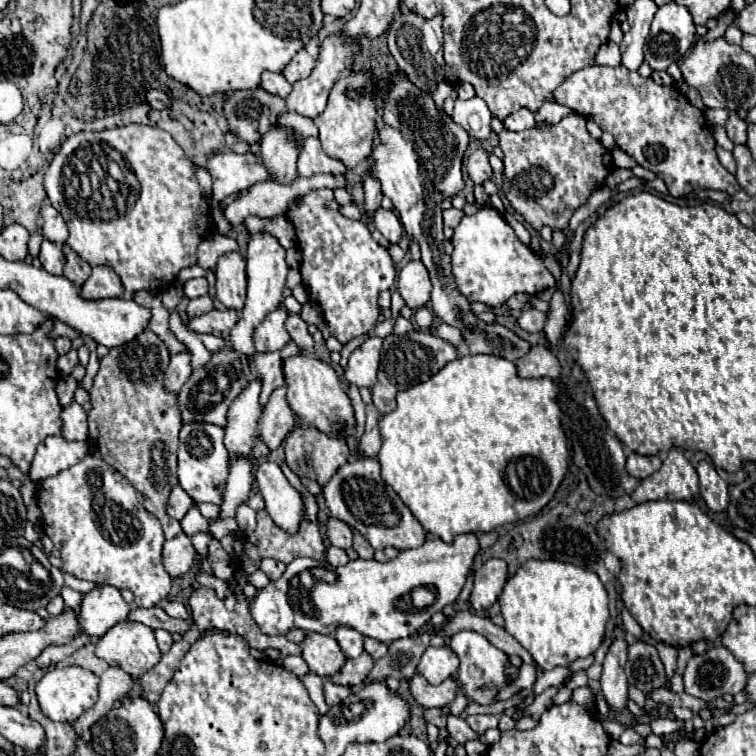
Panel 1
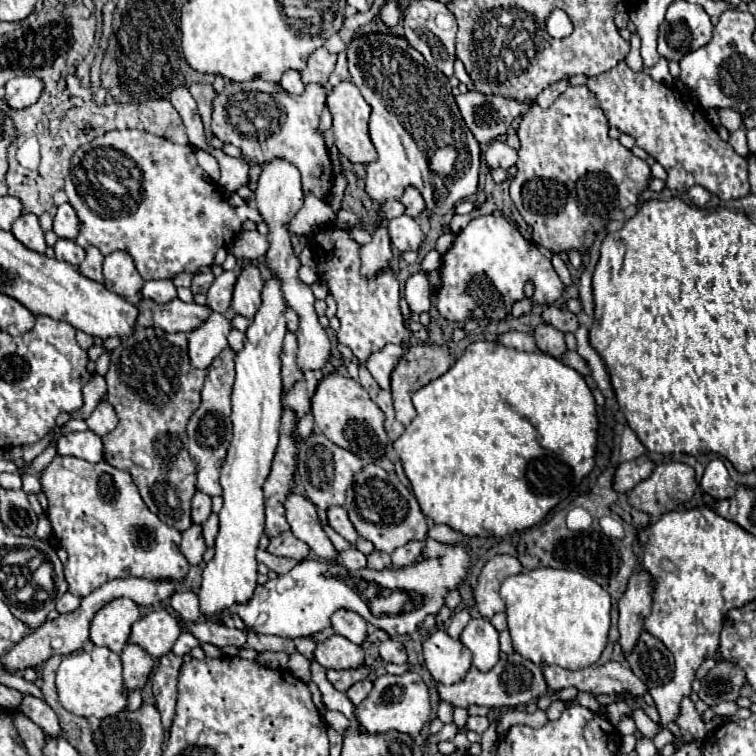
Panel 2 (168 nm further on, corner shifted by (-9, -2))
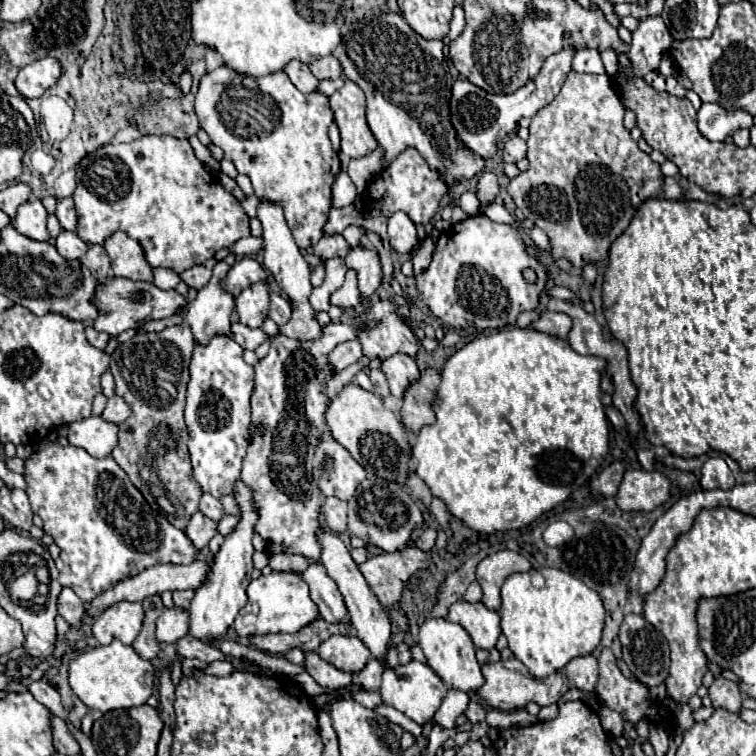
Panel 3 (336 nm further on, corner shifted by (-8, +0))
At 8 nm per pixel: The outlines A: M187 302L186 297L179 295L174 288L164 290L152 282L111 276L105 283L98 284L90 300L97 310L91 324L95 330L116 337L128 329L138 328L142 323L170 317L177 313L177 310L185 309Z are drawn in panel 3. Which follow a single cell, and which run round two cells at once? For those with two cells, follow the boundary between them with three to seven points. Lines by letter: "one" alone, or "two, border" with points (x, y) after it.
A: one

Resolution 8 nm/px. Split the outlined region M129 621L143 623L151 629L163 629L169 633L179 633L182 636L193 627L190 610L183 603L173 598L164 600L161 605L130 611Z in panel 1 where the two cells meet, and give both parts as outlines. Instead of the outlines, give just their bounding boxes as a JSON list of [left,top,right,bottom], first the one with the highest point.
[[161,598,190,619],[128,605,194,636]]

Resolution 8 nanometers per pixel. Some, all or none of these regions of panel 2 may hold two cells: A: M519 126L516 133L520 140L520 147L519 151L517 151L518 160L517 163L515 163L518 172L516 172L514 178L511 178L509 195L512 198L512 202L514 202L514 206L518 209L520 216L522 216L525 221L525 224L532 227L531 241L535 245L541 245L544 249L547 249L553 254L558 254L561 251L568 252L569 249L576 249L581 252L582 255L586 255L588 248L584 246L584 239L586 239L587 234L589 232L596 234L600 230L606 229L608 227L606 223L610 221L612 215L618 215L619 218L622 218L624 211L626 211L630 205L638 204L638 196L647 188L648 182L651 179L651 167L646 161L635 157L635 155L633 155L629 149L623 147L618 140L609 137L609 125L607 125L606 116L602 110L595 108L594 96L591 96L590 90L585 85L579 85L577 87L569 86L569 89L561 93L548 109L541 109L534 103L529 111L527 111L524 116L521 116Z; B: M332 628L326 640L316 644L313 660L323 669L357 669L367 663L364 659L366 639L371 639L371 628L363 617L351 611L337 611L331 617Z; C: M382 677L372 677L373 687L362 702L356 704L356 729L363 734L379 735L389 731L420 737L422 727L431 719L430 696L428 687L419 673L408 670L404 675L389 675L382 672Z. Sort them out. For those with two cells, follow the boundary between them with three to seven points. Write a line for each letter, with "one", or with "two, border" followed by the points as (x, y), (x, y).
A: one
B: two, border (330, 633), (341, 634), (355, 644), (365, 647)
C: one

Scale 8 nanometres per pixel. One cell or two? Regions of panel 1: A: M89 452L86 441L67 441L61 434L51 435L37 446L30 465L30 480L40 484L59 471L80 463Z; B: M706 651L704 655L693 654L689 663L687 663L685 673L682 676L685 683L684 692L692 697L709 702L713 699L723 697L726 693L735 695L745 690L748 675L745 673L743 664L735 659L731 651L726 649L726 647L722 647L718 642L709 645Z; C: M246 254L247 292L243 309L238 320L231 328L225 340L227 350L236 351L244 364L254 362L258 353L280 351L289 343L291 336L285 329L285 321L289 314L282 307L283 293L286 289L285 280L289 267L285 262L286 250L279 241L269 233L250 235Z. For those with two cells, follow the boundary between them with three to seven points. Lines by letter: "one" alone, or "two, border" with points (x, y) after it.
A: one
B: one
C: two, border (281, 306), (269, 312), (254, 330), (253, 343), (258, 352)

